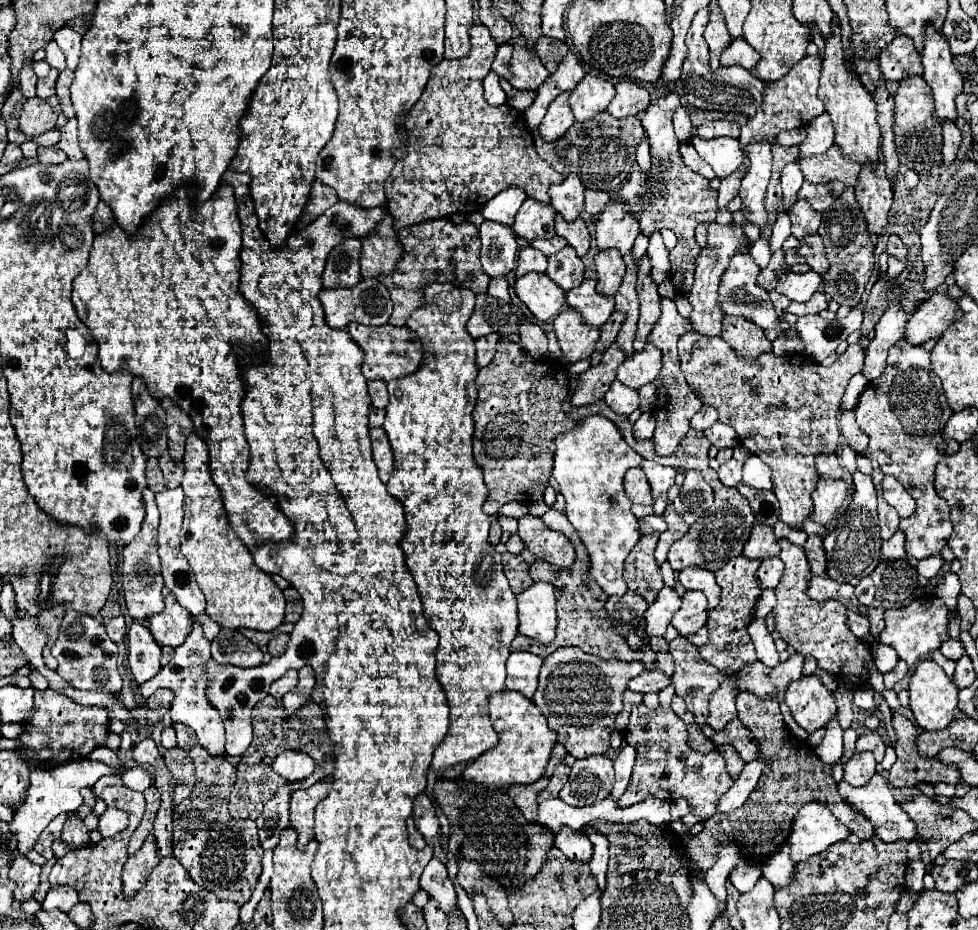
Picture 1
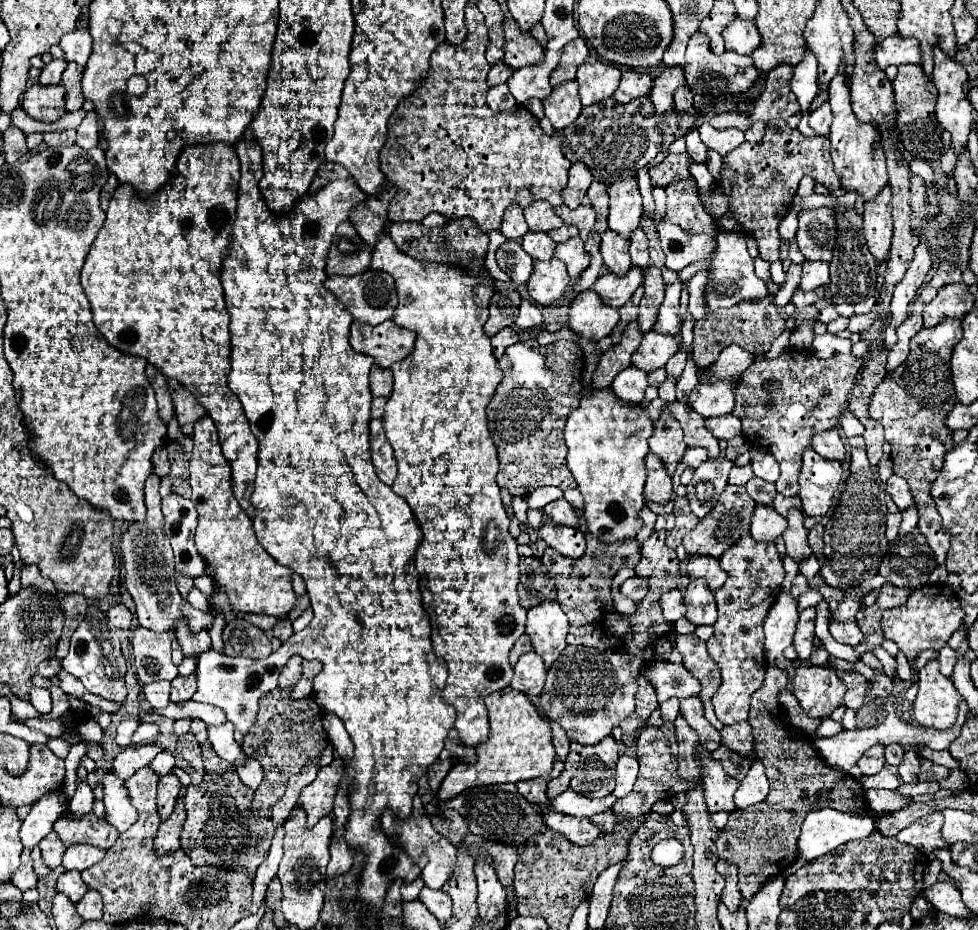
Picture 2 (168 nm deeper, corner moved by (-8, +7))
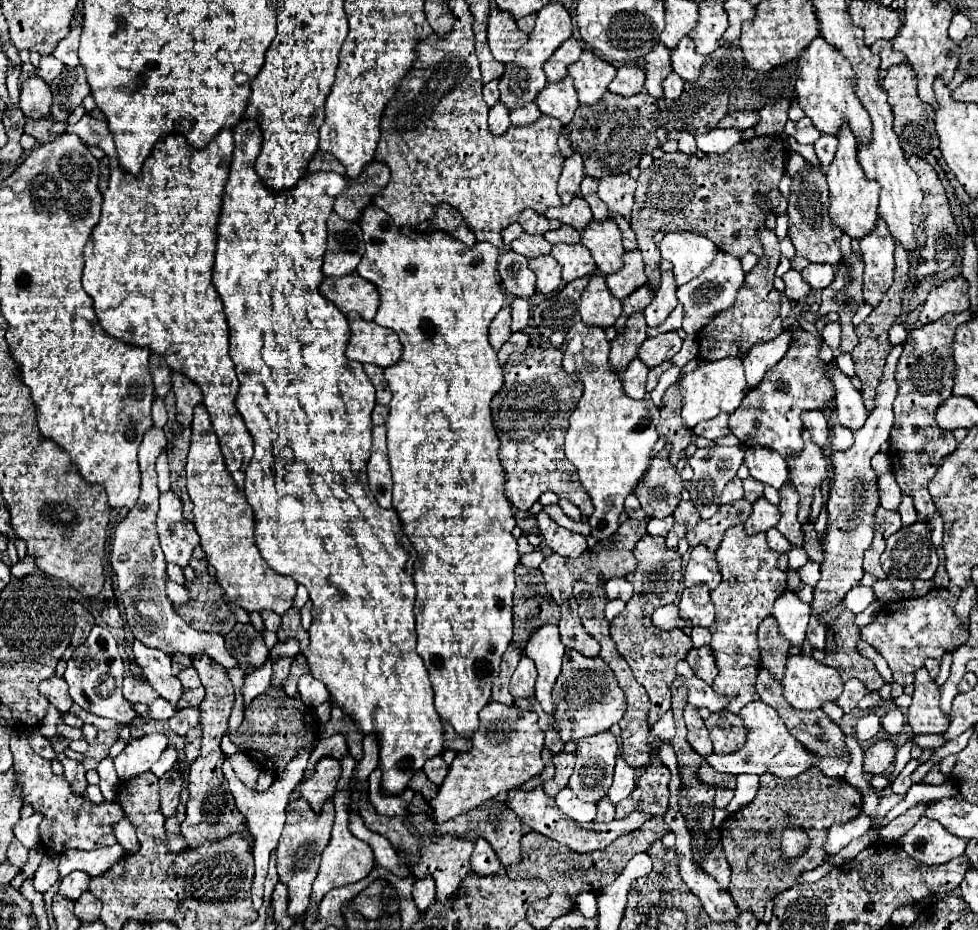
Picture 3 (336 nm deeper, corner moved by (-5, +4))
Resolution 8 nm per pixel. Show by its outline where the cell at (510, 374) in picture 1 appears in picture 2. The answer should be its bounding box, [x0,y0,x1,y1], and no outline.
[487,340,583,496]

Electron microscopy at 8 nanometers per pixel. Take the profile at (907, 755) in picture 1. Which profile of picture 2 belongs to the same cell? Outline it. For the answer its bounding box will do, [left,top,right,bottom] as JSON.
[917,756,949,782]

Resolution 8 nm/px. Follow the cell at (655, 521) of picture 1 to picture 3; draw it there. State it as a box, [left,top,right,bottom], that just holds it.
[648,517,672,537]

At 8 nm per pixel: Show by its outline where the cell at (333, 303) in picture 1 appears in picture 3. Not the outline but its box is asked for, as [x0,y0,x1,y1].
[320,275,380,321]

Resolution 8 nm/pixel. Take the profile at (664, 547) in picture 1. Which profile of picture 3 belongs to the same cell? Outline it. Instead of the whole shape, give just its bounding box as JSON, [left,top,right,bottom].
[666,501,700,547]

